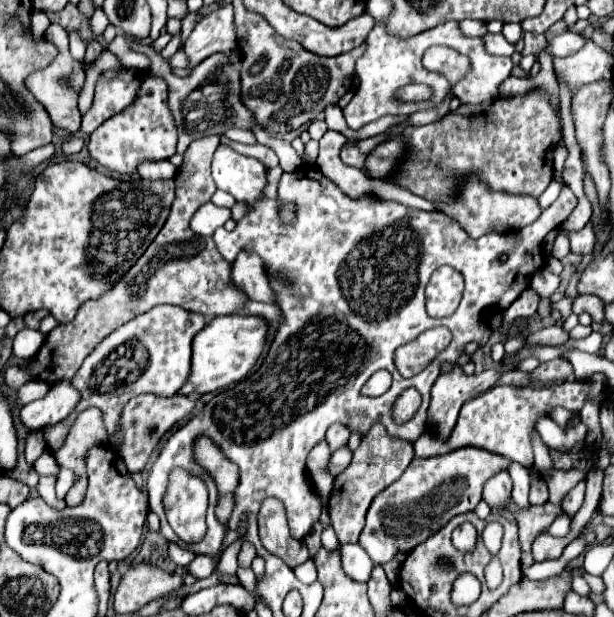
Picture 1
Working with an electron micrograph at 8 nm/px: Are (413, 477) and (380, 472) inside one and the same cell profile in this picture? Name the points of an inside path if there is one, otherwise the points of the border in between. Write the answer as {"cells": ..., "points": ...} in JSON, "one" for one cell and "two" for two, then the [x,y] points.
{"cells":"two","points":[[359,543],[360,534],[365,526],[365,517],[372,500],[382,490],[390,486],[392,482],[398,480],[416,456]]}

